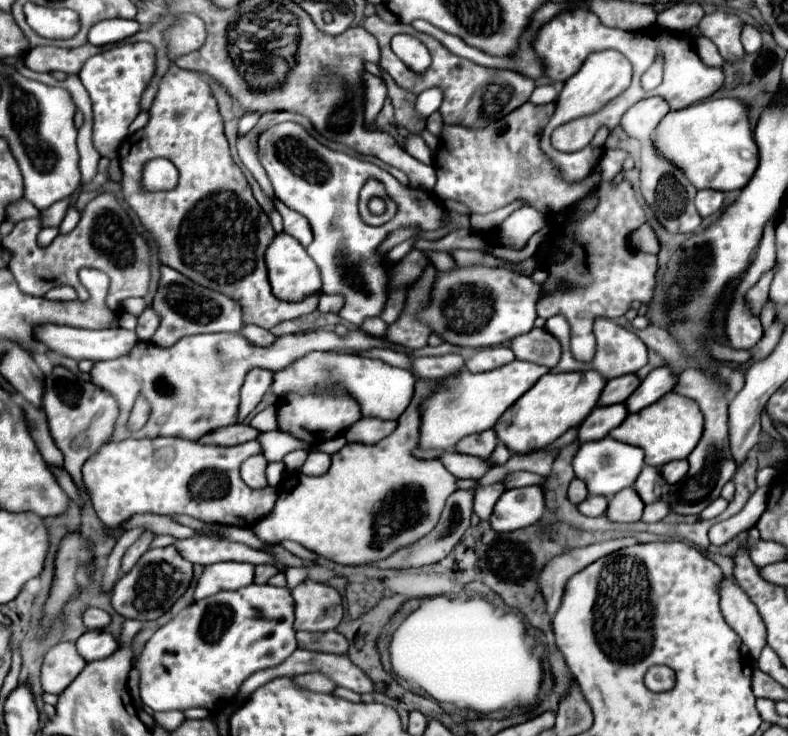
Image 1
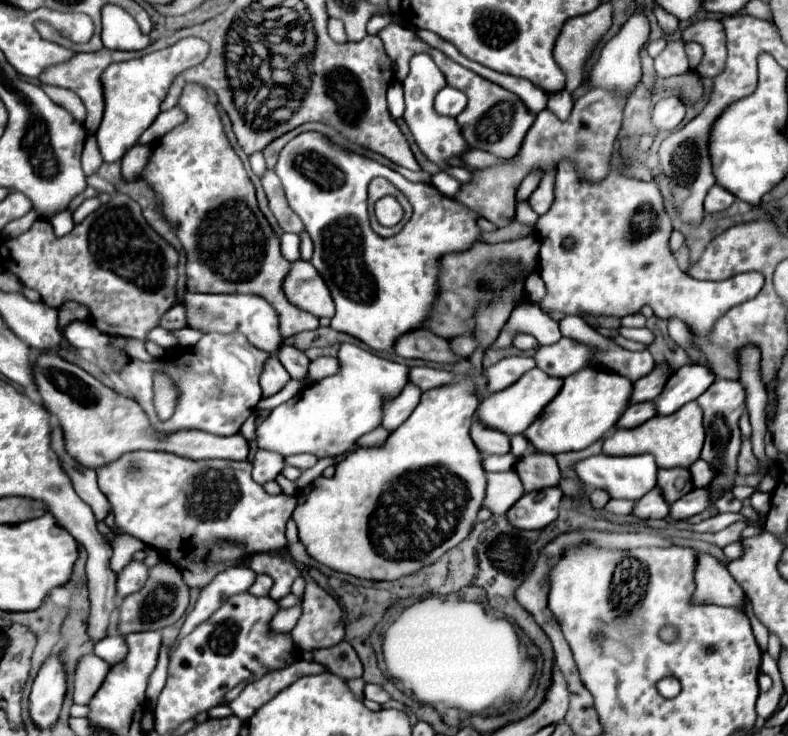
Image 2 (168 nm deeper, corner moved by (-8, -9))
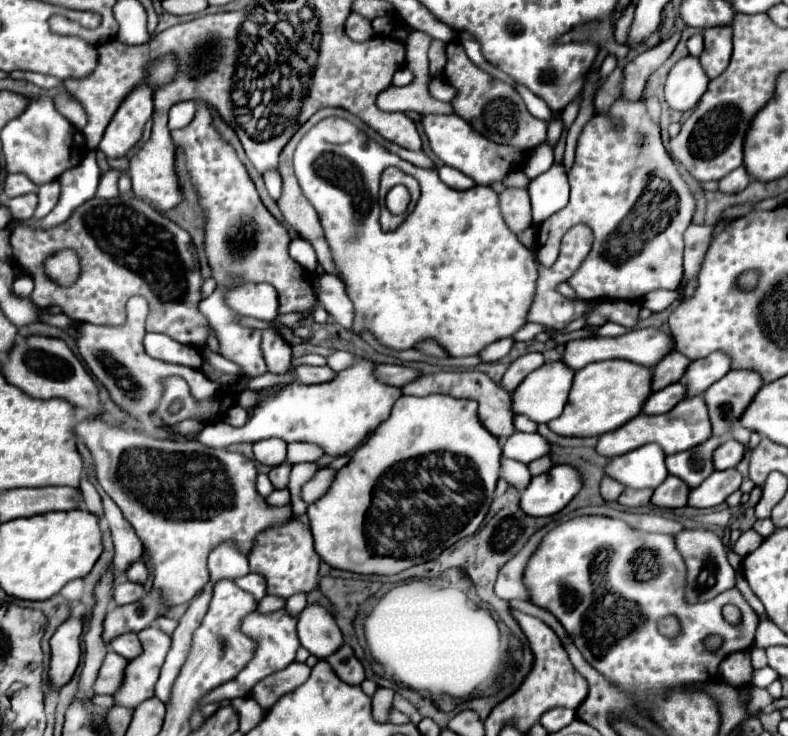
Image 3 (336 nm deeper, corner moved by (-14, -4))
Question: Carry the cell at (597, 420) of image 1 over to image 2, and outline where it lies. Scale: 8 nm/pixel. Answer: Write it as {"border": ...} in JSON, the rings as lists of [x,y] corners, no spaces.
{"border":[[[640,402],[640,404],[632,404],[622,418],[618,420],[616,426],[624,426],[624,428],[632,428],[632,426],[640,426],[646,420],[650,420],[652,416],[656,416],[656,402]]]}

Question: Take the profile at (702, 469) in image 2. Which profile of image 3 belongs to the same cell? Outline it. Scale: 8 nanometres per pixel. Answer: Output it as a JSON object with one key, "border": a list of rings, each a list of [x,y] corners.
{"border":[[[726,439],[716,451],[714,451],[714,469],[726,471],[738,465],[738,461],[744,457],[744,445],[740,445],[734,439]]]}

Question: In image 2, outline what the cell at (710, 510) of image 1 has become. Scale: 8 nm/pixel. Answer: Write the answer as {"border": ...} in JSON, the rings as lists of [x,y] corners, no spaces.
{"border":[[[726,492],[718,502],[716,502],[718,512],[740,512],[742,502],[738,498],[734,498],[730,492]]]}

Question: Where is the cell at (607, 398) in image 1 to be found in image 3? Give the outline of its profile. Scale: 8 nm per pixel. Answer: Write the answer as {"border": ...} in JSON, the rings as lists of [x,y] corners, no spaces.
{"border":[[[670,351],[652,367],[652,391],[660,391],[672,383],[678,383],[688,367],[690,359],[686,359],[678,351]]]}

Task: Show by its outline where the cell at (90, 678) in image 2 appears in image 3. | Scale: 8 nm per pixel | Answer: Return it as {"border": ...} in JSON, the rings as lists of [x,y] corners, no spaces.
{"border":[[[108,651],[104,663],[98,671],[98,677],[94,681],[94,693],[96,695],[114,695],[122,683],[122,675],[124,675],[126,665],[128,665],[128,661],[122,655]]]}

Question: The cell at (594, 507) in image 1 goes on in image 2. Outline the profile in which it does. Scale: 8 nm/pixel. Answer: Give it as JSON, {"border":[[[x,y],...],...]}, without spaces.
{"border":[[[610,500],[606,504],[606,510],[608,512],[614,512],[614,514],[630,514],[632,508],[634,508],[634,500]]]}

